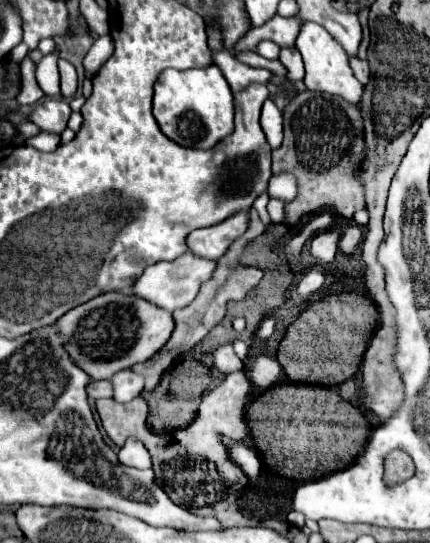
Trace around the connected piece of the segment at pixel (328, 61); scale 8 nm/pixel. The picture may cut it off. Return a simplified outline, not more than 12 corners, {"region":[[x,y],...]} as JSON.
{"region":[[304,24],[296,48],[308,90],[358,104],[362,84],[344,48],[320,24]]}

